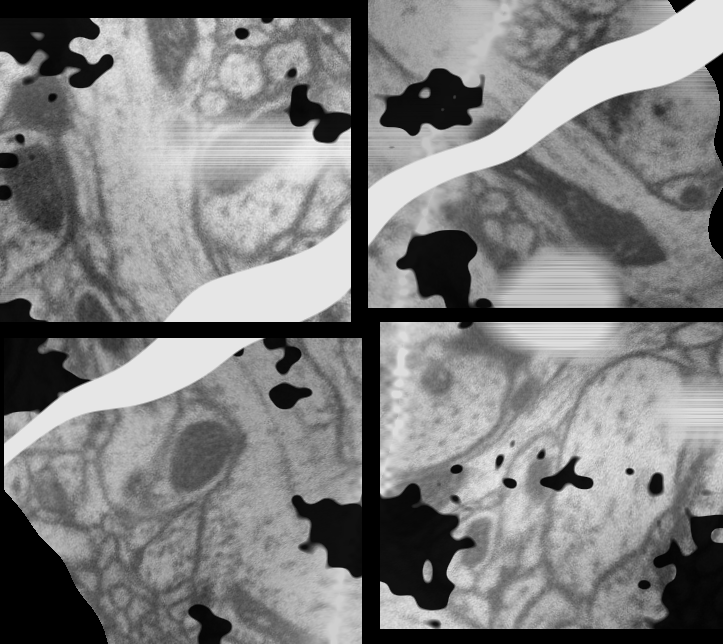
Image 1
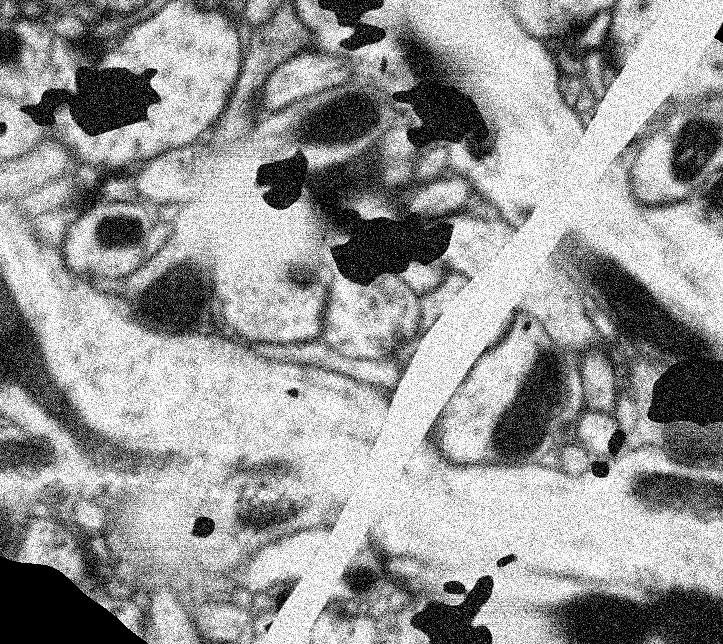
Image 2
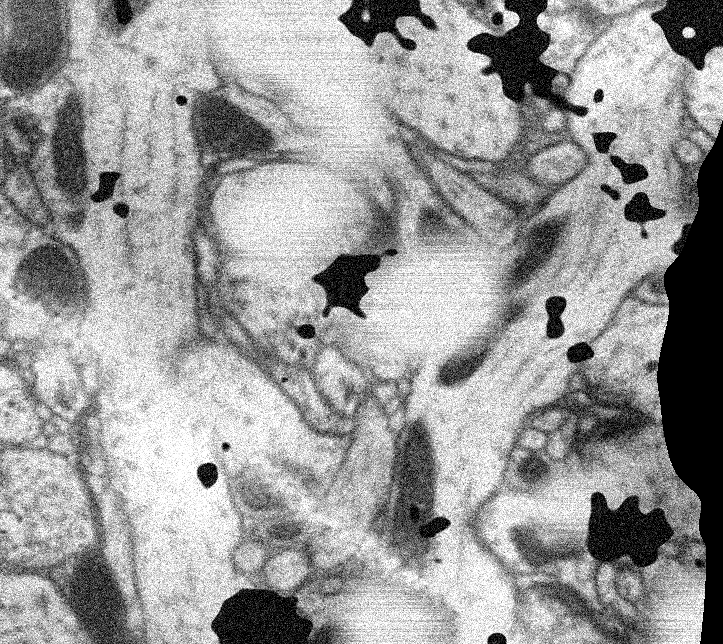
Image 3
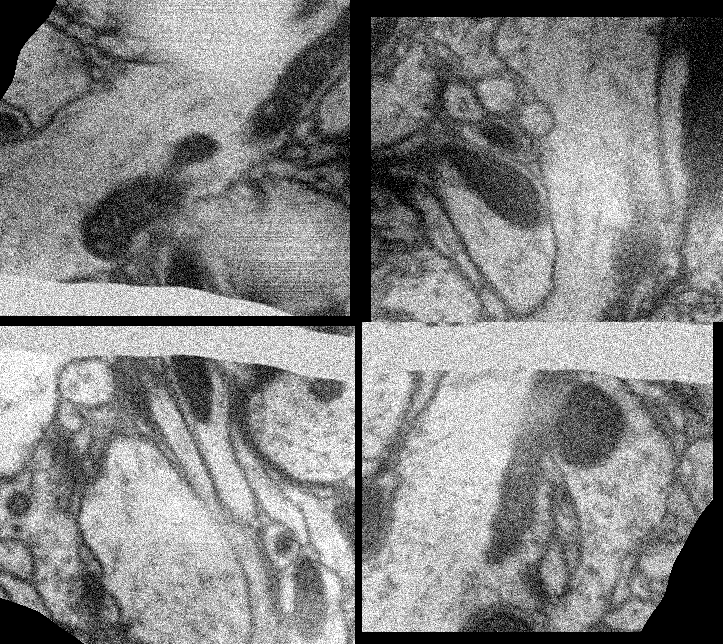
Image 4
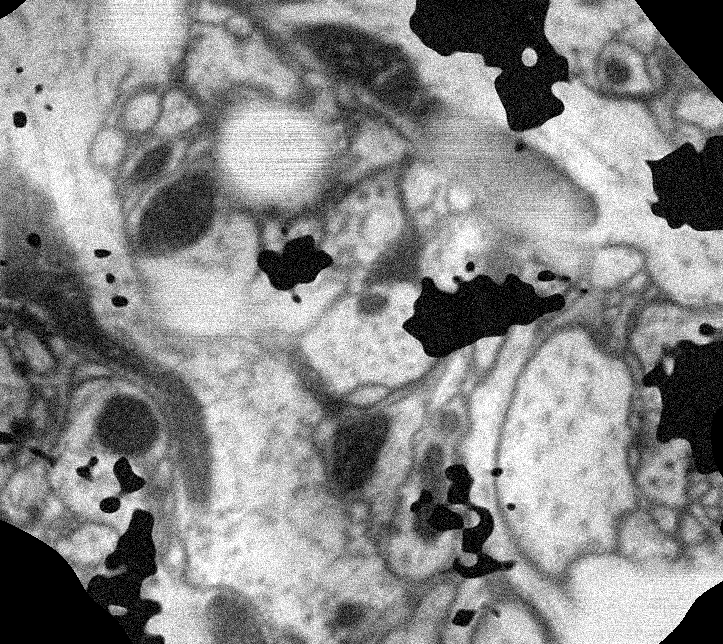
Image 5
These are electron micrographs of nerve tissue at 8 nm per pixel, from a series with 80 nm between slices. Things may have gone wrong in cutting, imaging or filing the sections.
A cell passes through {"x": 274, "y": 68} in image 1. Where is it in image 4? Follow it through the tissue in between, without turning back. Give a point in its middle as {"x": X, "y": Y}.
{"x": 461, "y": 102}

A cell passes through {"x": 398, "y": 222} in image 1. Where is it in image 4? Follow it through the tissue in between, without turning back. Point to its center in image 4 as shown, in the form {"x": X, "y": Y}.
{"x": 343, "y": 177}

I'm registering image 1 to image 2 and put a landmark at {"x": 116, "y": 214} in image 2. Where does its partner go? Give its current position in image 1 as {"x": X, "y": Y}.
{"x": 488, "y": 549}

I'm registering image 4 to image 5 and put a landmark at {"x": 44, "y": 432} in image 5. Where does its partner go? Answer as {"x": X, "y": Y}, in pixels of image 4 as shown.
{"x": 670, "y": 410}

